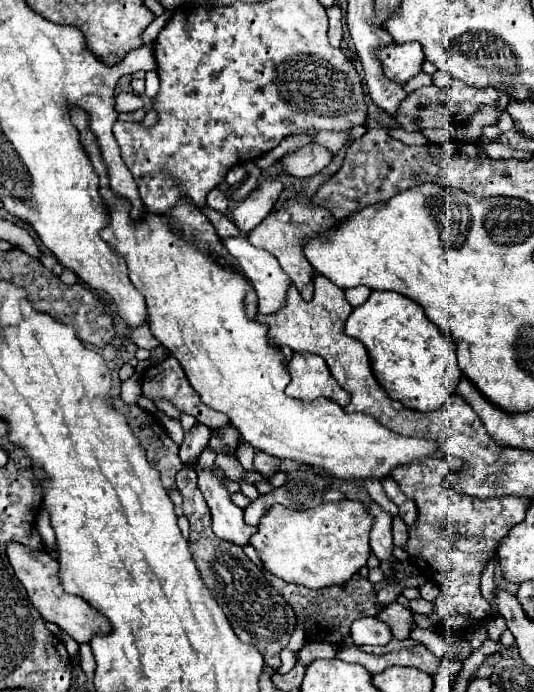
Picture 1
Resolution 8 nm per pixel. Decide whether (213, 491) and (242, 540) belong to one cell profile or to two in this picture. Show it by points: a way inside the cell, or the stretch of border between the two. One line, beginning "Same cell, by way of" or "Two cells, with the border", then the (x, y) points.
Same cell, by way of (235, 528)

